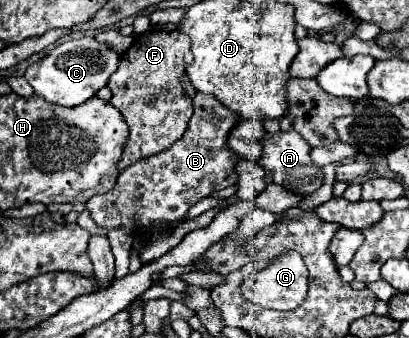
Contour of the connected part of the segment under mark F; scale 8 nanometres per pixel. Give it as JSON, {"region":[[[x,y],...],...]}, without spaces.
{"region":[[[152,29],[138,35],[128,53],[120,57],[118,69],[108,81],[108,89],[112,91],[110,103],[120,113],[126,113],[126,123],[130,129],[128,141],[122,149],[122,159],[116,165],[118,171],[124,171],[136,161],[162,153],[172,145],[172,141],[182,137],[192,117],[192,97],[196,95],[196,89],[186,75],[186,67],[190,63],[192,51],[188,37],[180,31],[162,29]]]}

